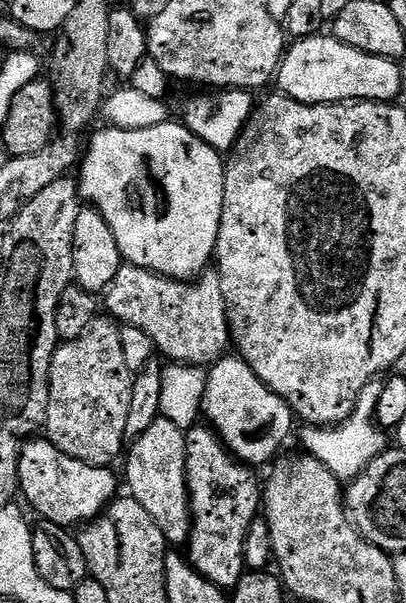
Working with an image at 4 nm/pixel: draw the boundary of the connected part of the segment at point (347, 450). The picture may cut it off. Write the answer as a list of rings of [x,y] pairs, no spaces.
[[[378,379],[363,387],[352,415],[343,424],[323,428],[305,425],[298,430],[297,440],[304,448],[302,450],[325,465],[342,483],[348,483],[361,474],[388,446],[386,432],[376,422],[377,407],[384,385]]]

